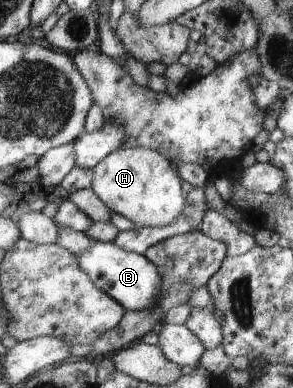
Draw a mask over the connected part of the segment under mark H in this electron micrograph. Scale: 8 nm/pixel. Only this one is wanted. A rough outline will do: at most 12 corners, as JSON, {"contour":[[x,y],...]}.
{"contour":[[120,148],[93,189],[140,227],[185,213],[179,170],[163,154]]}

